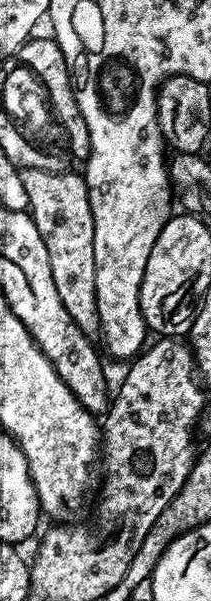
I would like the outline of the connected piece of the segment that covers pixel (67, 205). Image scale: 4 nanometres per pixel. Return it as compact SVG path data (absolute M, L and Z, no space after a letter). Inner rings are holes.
M32 167L22 168L21 181L25 184L25 193L29 193L30 217L37 225L37 233L41 233L41 241L45 241L45 249L49 249L49 269L53 269L53 285L57 285L61 305L65 305L65 313L73 317L73 321L86 335L98 336L97 287L93 261L93 213L89 205L87 182L83 180L82 174L75 172L74 175L70 169L46 171Z

